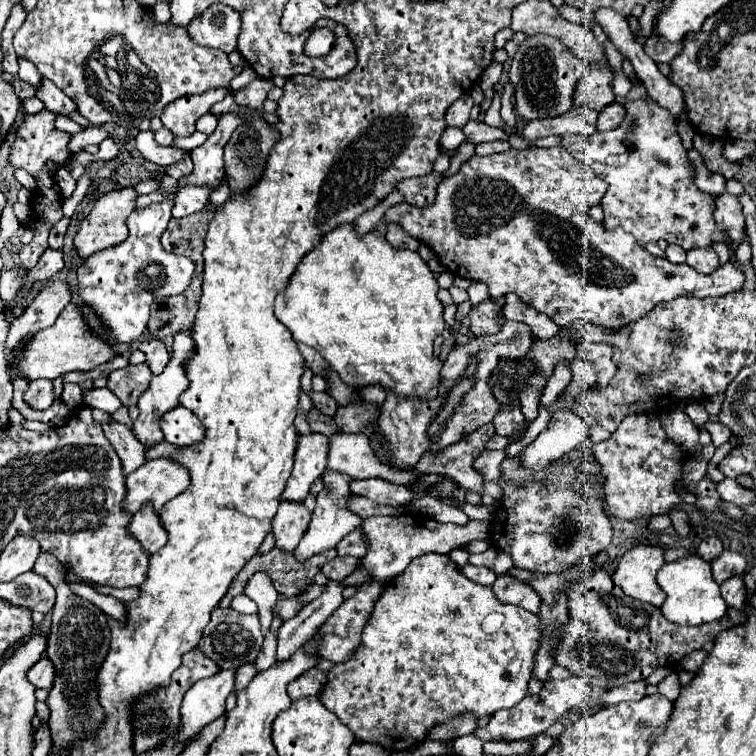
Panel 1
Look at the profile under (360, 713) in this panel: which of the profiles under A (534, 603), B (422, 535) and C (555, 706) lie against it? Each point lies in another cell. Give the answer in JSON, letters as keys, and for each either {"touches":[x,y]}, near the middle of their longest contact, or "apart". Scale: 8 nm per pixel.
{"A":{"touches":[512,604]},"B":{"touches":[413,559]},"C":{"touches":[511,706]}}

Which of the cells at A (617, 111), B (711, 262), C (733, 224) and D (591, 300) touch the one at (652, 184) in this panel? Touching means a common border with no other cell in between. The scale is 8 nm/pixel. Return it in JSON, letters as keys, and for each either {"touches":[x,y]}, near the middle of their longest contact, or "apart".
{"A":{"touches":[618,125]},"B":{"touches":[698,247]},"C":{"touches":[718,224]},"D":{"touches":[589,167]}}

